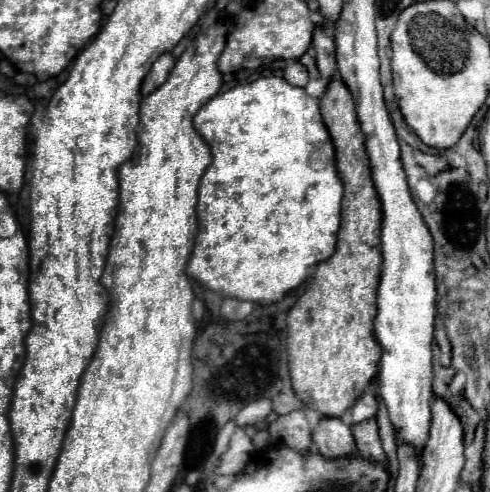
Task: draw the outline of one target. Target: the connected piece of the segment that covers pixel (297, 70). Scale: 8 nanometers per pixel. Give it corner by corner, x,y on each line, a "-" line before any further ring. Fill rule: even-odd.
291,61
285,69
285,79
295,85
295,87
305,87
309,77
307,77
307,69
299,63
299,61

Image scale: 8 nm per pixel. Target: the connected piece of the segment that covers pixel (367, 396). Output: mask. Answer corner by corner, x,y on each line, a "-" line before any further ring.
365,391
365,393
357,399
357,403
353,405
353,409
351,409
351,419
353,419
351,425
357,425
357,423
361,423
361,421
367,421
367,419
377,417
377,407
379,407
379,403
377,403
375,393

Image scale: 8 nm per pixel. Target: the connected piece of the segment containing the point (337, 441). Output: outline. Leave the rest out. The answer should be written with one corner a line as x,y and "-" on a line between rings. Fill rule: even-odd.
321,417
319,425
313,431
313,443
325,459
351,457
355,451
355,437
351,433
351,427
341,419
331,417

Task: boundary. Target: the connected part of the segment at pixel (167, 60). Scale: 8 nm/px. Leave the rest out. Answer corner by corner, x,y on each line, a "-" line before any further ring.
171,53
161,55
161,57
153,63
153,67
151,67
149,75
143,79
141,95
143,95
143,97
147,97
147,95
149,95
149,93
153,93
157,87
161,87
161,83
165,83
165,79
167,79
169,71
173,69
173,65
175,65
175,59
171,57

